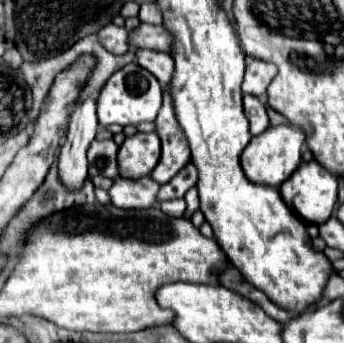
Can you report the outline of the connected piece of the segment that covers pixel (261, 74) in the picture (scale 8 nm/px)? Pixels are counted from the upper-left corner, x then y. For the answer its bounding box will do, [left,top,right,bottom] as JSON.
[242,59,276,97]

